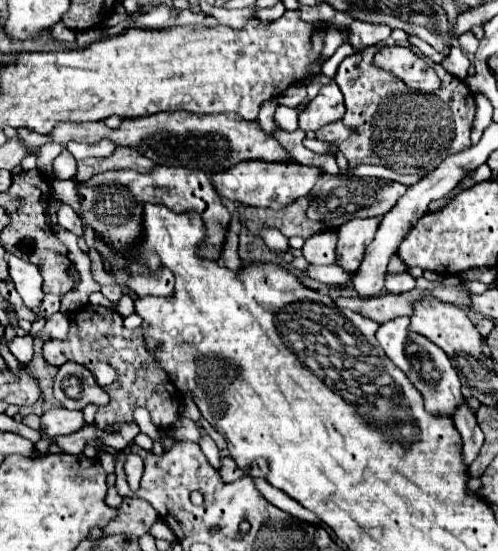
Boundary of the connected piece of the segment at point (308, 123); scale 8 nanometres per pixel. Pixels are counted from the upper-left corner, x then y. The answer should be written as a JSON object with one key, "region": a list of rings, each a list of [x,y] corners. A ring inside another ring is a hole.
{"region":[[[330,82],[324,86],[324,94],[318,94],[314,100],[306,104],[306,110],[298,118],[298,126],[308,132],[316,132],[318,128],[336,122],[344,114],[344,98],[336,86]]]}

